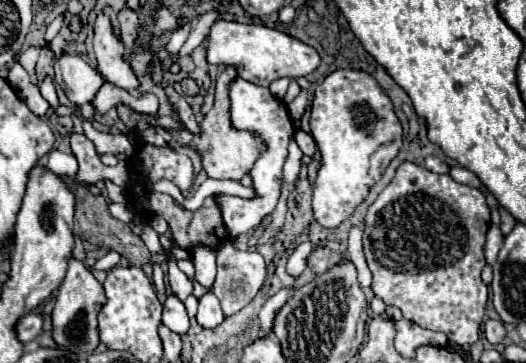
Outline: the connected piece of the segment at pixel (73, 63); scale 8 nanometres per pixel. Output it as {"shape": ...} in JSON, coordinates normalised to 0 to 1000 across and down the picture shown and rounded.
{"shape":[[[127,146],[105,168],[105,223],[116,223],[127,273],[146,289],[169,284],[196,234],[192,207],[165,168]]]}

